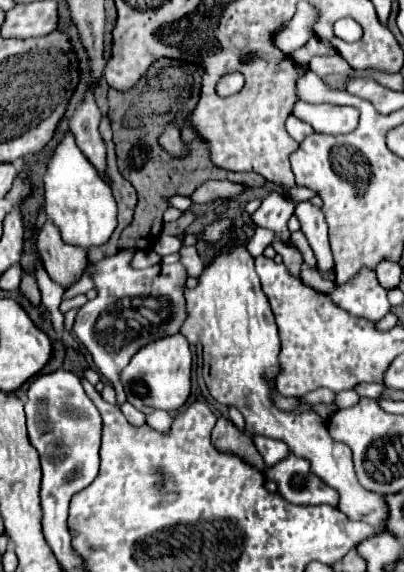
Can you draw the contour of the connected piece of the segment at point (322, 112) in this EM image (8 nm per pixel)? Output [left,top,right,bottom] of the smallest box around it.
[294,105,359,135]

